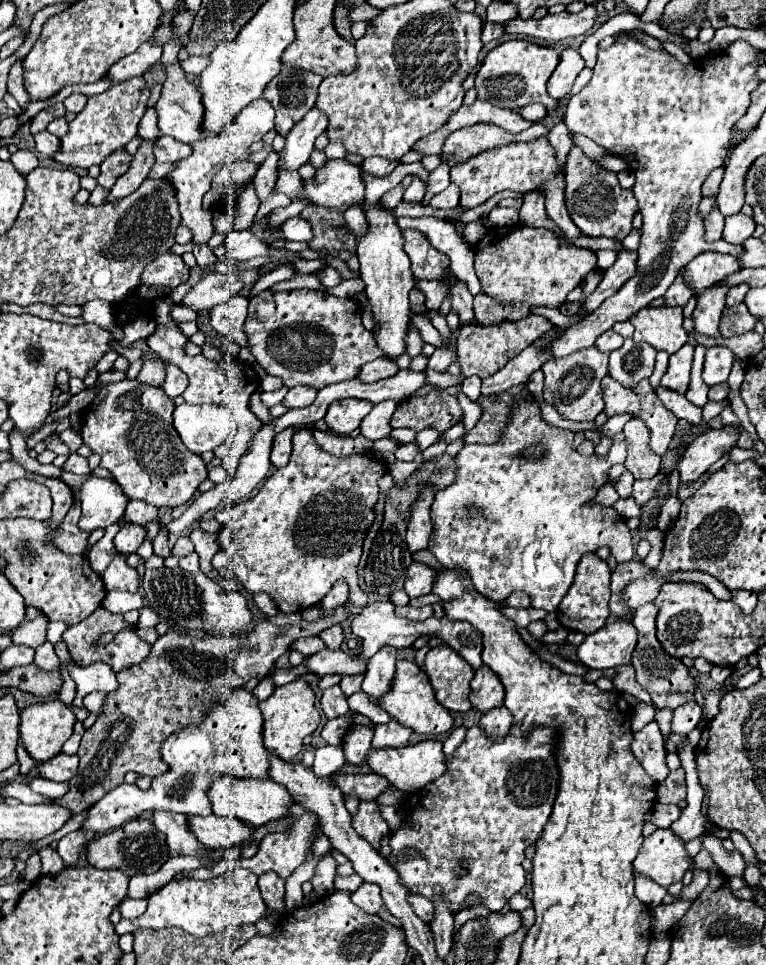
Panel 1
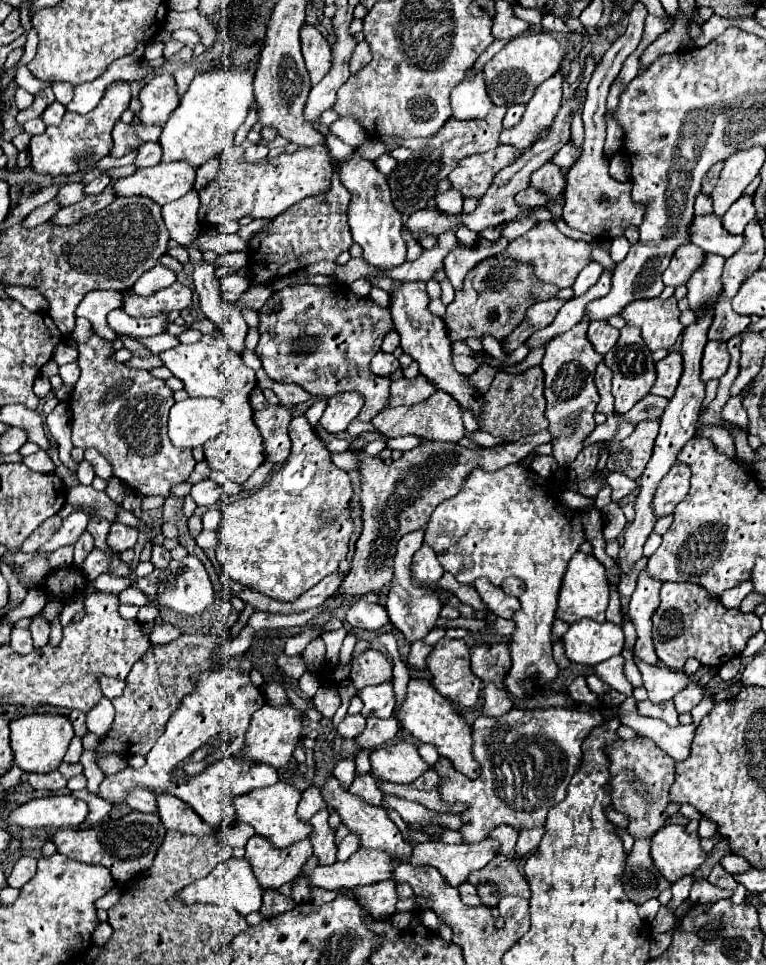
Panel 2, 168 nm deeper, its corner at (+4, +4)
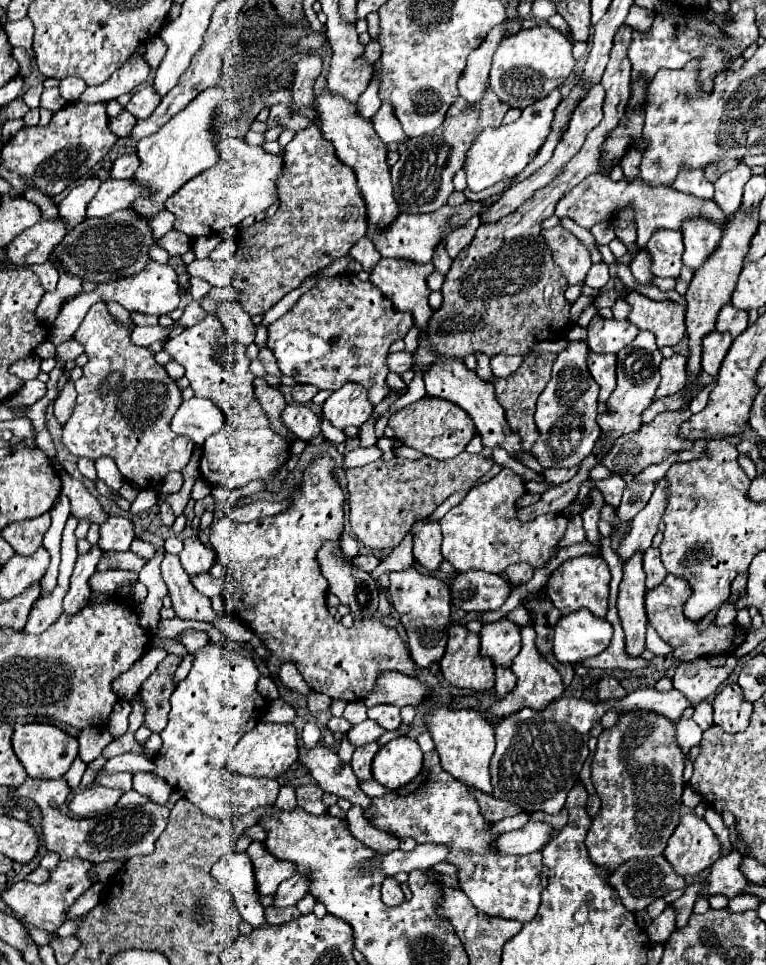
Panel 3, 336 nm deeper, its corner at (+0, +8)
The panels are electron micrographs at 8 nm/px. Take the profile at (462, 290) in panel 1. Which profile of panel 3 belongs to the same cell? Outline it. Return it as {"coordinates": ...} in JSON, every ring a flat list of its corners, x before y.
{"coordinates":[[473,216,471,220,467,220,465,224,461,224,461,226,455,226,449,234,447,234,447,244,445,244,445,248,447,248,447,252,449,252,449,256,457,256,469,242,471,242,471,238,475,236,475,230,479,228,479,216]]}

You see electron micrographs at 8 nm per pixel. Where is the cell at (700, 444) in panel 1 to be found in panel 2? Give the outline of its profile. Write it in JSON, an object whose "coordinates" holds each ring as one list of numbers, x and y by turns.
{"coordinates":[[677,462,671,468,671,472,663,478,663,484,659,484,659,490,655,492,653,508,657,518,663,514,671,514,675,506,687,496,689,480,691,480,689,466,685,462]]}

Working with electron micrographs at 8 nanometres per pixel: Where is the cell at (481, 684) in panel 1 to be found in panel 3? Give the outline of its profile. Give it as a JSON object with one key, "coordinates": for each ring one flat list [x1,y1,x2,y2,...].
{"coordinates":[[509,618,483,624,479,636,481,636,481,656,491,658,495,664,511,666,513,658,521,650,521,630]]}

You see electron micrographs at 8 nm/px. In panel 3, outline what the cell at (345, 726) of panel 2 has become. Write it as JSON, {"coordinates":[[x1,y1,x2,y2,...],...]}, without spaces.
{"coordinates":[[355,700,355,702,349,702,347,708,345,708,345,714,343,714,351,724,357,724,357,722,363,722,367,720,367,706,363,704,363,700]]}

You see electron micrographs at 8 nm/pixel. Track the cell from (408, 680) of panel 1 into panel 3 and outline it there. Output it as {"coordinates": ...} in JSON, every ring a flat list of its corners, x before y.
{"coordinates":[[435,706,427,716,427,730,437,746,441,756,441,766,453,778,461,780,467,786,481,790,483,794,493,794,489,762,495,752,495,730,483,716,475,710,449,710,447,706]]}

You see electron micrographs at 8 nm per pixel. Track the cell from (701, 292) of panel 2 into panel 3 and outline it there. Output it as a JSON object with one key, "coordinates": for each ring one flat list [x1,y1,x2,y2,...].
{"coordinates":[[703,216,683,220,681,234,683,234,683,264,697,270,699,264,713,252,715,244,721,240,721,224,717,220,709,220]]}

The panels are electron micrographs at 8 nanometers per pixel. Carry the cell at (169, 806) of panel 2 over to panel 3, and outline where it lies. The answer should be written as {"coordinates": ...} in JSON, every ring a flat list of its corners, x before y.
{"coordinates":[[133,772,133,790,149,796,155,804,167,804,173,792,173,788,161,776,151,772]]}

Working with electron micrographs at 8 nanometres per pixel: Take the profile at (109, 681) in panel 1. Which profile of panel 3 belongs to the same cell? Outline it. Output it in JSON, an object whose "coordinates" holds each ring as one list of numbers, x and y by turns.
{"coordinates":[[150,647,141,660,137,660,127,672,123,672,119,678,113,680,113,690,117,692,117,696,129,700,141,688,141,684,151,676,151,672,157,668,157,664,165,656,167,656,167,650]]}

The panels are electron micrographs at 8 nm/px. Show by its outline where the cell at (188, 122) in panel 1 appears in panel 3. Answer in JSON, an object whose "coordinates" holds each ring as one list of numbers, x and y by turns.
{"coordinates":[[147,86,147,88,141,88,139,92,133,94,133,98,125,106,125,110,131,112,137,120,143,120,143,118,149,118,151,112,159,106,159,100,161,98,155,96,155,90,151,86]]}

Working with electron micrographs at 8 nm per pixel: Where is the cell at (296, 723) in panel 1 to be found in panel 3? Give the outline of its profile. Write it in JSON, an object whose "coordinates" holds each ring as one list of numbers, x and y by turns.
{"coordinates":[[257,724,249,730,229,756,229,770,243,776,277,778,297,760,297,734,291,724]]}

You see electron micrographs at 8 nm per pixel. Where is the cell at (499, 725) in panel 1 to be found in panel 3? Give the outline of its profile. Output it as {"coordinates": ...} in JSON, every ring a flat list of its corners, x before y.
{"coordinates":[[497,666,495,674,497,674,497,682,495,682,497,694,499,694,499,696,509,694,509,692,515,688,515,682,517,682,515,674,511,672,511,668,507,668,507,666]]}

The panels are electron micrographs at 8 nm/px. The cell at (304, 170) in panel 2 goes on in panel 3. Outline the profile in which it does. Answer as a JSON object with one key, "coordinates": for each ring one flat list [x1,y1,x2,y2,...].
{"coordinates":[[227,138,217,144,217,164,199,176,191,178,171,200,167,210,175,214,173,230,187,234,189,238,209,236,209,230,219,234,227,226,239,226,247,216,265,212,277,198,277,178,283,170,281,156,271,156,261,146,251,146,239,138]]}

